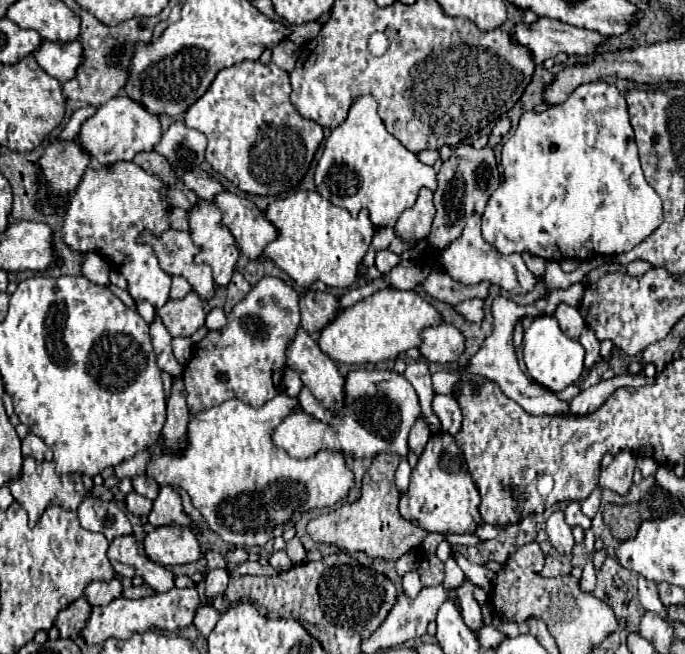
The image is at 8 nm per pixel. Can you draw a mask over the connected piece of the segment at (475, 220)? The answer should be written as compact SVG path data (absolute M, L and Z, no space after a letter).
M470 216L462 236L458 240L454 240L446 250L442 250L440 254L436 254L432 258L434 258L434 264L440 266L440 270L444 270L454 282L462 282L462 284L490 282L490 284L496 284L496 286L508 290L510 294L526 294L538 282L536 276L526 268L520 254L504 256L482 238L480 216Z

